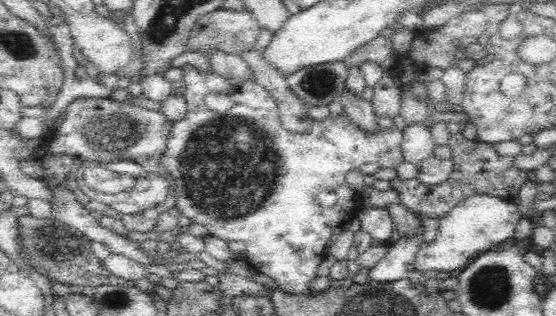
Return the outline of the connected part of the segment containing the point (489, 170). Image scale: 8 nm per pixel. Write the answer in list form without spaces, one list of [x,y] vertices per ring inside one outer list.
[[[452,134],[446,144],[450,147],[453,159],[453,171],[448,180],[432,187],[421,184],[417,179],[392,180],[389,191],[398,194],[395,204],[407,208],[412,214],[439,219],[446,216],[464,198],[474,194],[489,194],[512,201],[518,196],[520,186],[530,176],[529,171],[516,168],[514,157],[500,156],[491,144],[480,139],[470,140],[470,136]]]

